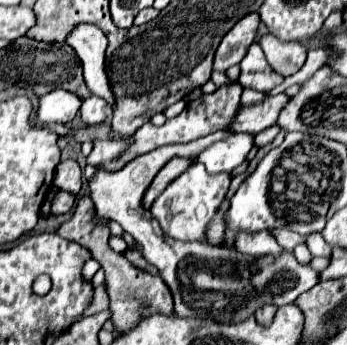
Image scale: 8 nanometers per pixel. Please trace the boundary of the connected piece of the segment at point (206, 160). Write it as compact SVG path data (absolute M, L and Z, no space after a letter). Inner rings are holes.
M240 133L230 135L218 141L218 145L212 145L203 150L197 157L197 161L204 163L208 173L230 173L238 165L244 163L248 151L252 149L252 135Z

